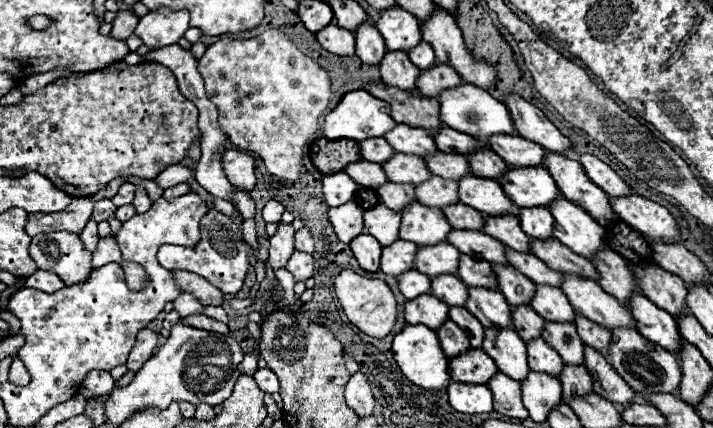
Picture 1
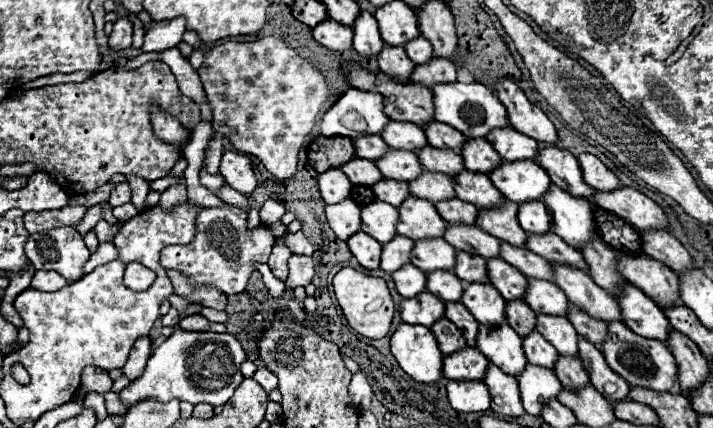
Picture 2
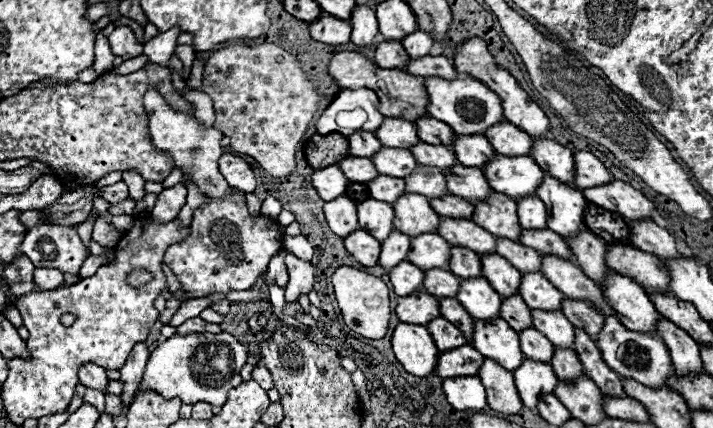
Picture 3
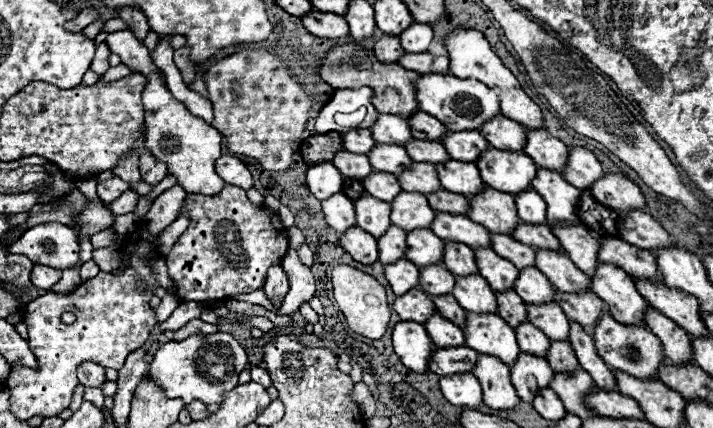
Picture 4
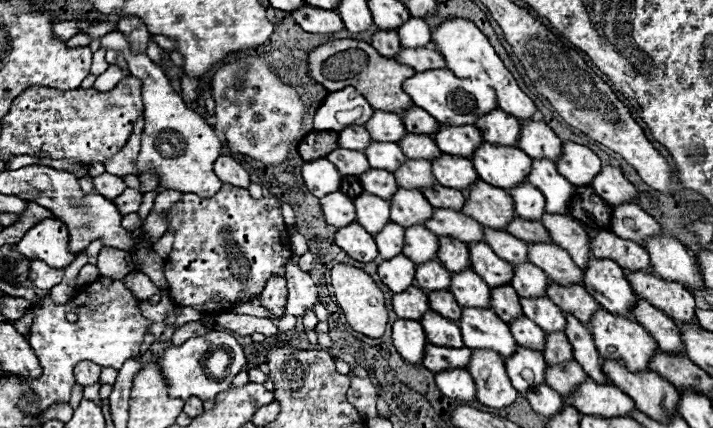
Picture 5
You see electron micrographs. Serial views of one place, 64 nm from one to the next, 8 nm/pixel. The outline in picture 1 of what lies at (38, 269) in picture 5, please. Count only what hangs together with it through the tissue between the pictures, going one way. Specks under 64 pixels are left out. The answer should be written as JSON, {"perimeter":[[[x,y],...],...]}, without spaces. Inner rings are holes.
{"perimeter":[[[38,270],[36,274],[32,274],[24,286],[30,286],[30,288],[36,288],[36,290],[42,290],[42,292],[56,292],[60,288],[64,288],[66,284],[52,272],[46,272],[46,270]]]}

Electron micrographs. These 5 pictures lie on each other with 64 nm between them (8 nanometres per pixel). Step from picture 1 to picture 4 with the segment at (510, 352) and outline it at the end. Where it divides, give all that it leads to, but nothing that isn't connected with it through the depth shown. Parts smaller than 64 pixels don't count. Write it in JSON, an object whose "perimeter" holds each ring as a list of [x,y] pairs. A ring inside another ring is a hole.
{"perimeter":[[[466,314],[464,342],[468,348],[480,354],[494,354],[504,364],[512,364],[518,358],[514,328],[508,326],[496,314]]]}

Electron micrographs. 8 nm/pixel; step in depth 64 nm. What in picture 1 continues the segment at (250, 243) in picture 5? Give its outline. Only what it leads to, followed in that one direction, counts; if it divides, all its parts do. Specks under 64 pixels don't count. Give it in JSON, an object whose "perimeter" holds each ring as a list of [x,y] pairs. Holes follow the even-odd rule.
{"perimeter":[[[208,210],[200,220],[200,240],[196,246],[172,246],[164,244],[158,250],[158,260],[166,270],[188,270],[202,278],[206,278],[210,284],[220,288],[224,294],[236,294],[244,286],[244,278],[248,274],[250,256],[256,260],[268,258],[270,242],[266,238],[258,238],[258,250],[254,250],[250,244],[242,240],[242,222],[244,218],[238,216],[236,220],[228,218],[226,214],[218,210]]]}

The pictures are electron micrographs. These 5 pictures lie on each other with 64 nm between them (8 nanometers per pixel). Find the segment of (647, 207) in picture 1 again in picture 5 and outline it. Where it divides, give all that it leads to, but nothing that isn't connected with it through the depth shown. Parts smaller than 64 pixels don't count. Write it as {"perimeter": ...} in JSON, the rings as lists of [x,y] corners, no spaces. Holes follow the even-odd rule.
{"perimeter":[[[612,164],[602,166],[602,170],[600,170],[598,176],[590,182],[590,186],[592,186],[592,188],[596,190],[596,194],[600,194],[600,198],[604,198],[604,202],[608,202],[610,206],[636,200],[636,188],[624,178],[622,170],[620,170],[618,166],[612,166]]]}

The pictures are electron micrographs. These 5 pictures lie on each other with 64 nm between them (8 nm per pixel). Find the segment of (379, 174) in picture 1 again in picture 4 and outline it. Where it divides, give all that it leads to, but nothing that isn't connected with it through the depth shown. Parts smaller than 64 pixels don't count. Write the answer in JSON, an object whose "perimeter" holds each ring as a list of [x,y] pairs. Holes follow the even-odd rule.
{"perimeter":[[[340,150],[338,154],[334,154],[332,162],[348,178],[362,180],[372,172],[368,156],[364,156],[364,154],[348,154],[348,150]]]}

